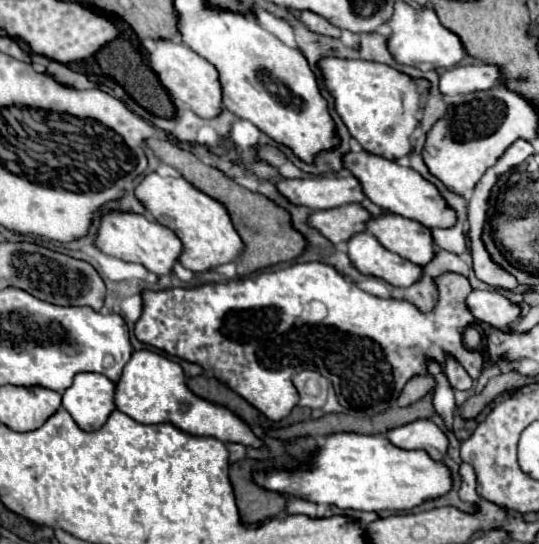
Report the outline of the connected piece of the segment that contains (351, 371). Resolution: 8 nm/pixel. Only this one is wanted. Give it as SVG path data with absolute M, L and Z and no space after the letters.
M298 263L298 265L292 265L292 267L286 267L286 269L280 269L280 271L270 271L270 273L258 273L254 277L242 277L242 279L232 279L232 281L226 281L226 283L206 283L206 285L200 285L200 287L172 287L172 289L166 289L166 291L142 291L142 315L140 319L136 321L134 325L134 335L138 341L142 343L148 343L156 349L162 349L166 351L168 355L174 355L174 357L180 357L180 359L186 359L190 363L198 363L202 365L204 369L212 371L214 377L218 381L222 381L224 385L228 385L232 391L236 391L238 395L242 395L250 405L254 405L258 411L262 411L268 419L272 421L280 421L284 419L292 407L298 403L298 391L292 383L292 375L296 371L302 371L302 369L318 369L324 377L328 377L336 389L336 395L338 395L338 401L342 407L346 407L350 413L356 413L356 415L376 415L376 413L382 413L386 409L390 409L394 403L396 403L396 397L398 393L402 391L402 385L414 377L414 373L426 373L426 359L432 357L436 359L438 363L442 363L442 357L444 353L454 353L454 357L458 357L458 361L462 363L462 367L468 371L468 375L472 379L476 379L482 371L482 355L478 351L470 351L464 347L462 343L462 331L464 327L468 327L470 323L478 323L474 321L474 317L470 317L470 311L466 309L464 305L464 299L466 295L472 291L470 283L466 277L458 275L458 273L444 273L436 279L436 285L440 289L440 297L434 305L434 309L430 313L420 313L414 305L410 303L404 303L404 301L398 301L398 299L380 299L380 297L374 297L370 293L364 293L362 289L358 289L358 285L354 283L348 283L334 267L330 265L324 265L324 263Z

